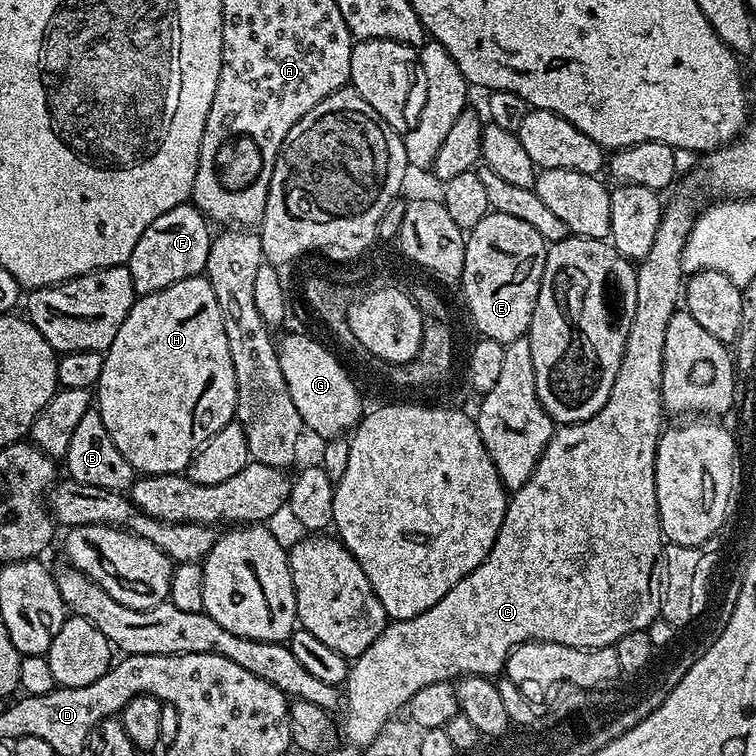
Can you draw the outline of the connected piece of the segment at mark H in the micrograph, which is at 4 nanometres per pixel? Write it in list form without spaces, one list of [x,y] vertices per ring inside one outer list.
[[[207,275],[191,276],[182,282],[174,282],[174,286],[166,286],[157,292],[141,296],[132,303],[130,314],[126,314],[126,322],[118,326],[118,334],[114,334],[114,342],[110,342],[104,353],[102,374],[94,389],[94,408],[102,418],[102,426],[106,426],[114,446],[118,446],[122,458],[130,462],[137,473],[149,476],[166,476],[180,474],[191,464],[193,456],[200,447],[222,426],[233,423],[236,415],[236,379],[234,378],[234,362],[230,358],[230,346],[226,346],[226,330],[222,322],[222,310],[218,310],[218,298],[214,298],[214,286]]]

